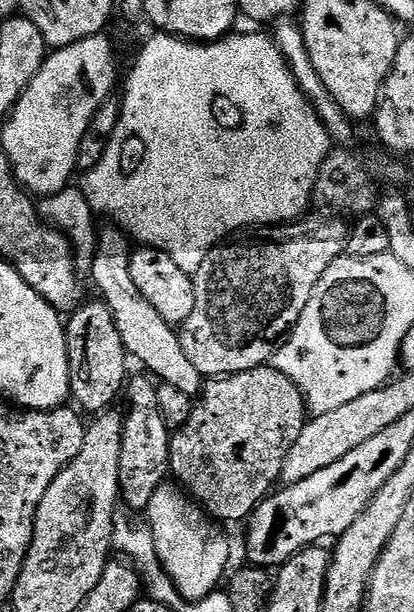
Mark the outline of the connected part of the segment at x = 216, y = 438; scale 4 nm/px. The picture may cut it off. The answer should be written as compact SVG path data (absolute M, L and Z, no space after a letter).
M272 365L256 367L238 375L210 378L202 386L200 395L196 396L187 425L172 432L169 440L172 478L214 520L222 524L248 520L253 510L278 486L283 461L287 461L291 445L299 441L299 433L303 433L306 422L307 408L303 393Z

